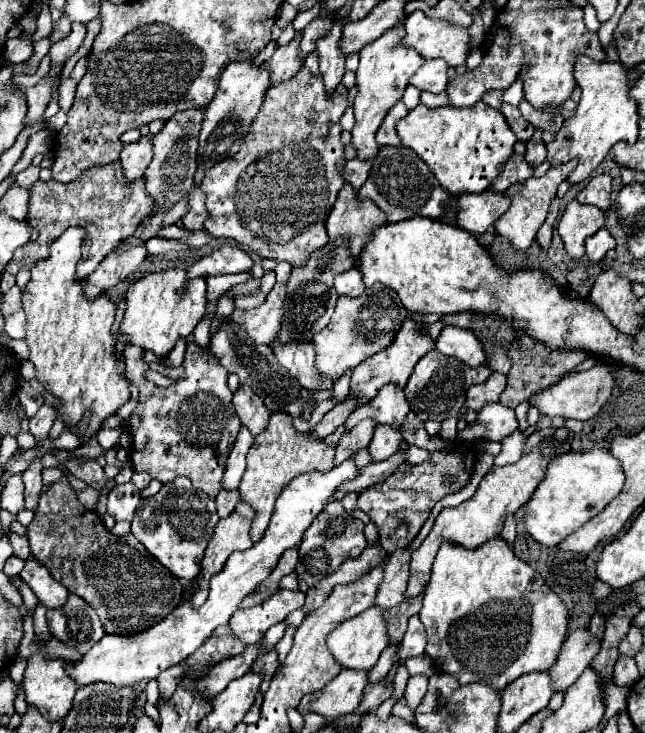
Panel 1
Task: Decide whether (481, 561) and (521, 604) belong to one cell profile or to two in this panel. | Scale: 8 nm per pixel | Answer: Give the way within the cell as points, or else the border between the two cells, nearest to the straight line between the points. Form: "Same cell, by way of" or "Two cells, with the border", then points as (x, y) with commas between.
Same cell, by way of (497, 590)

